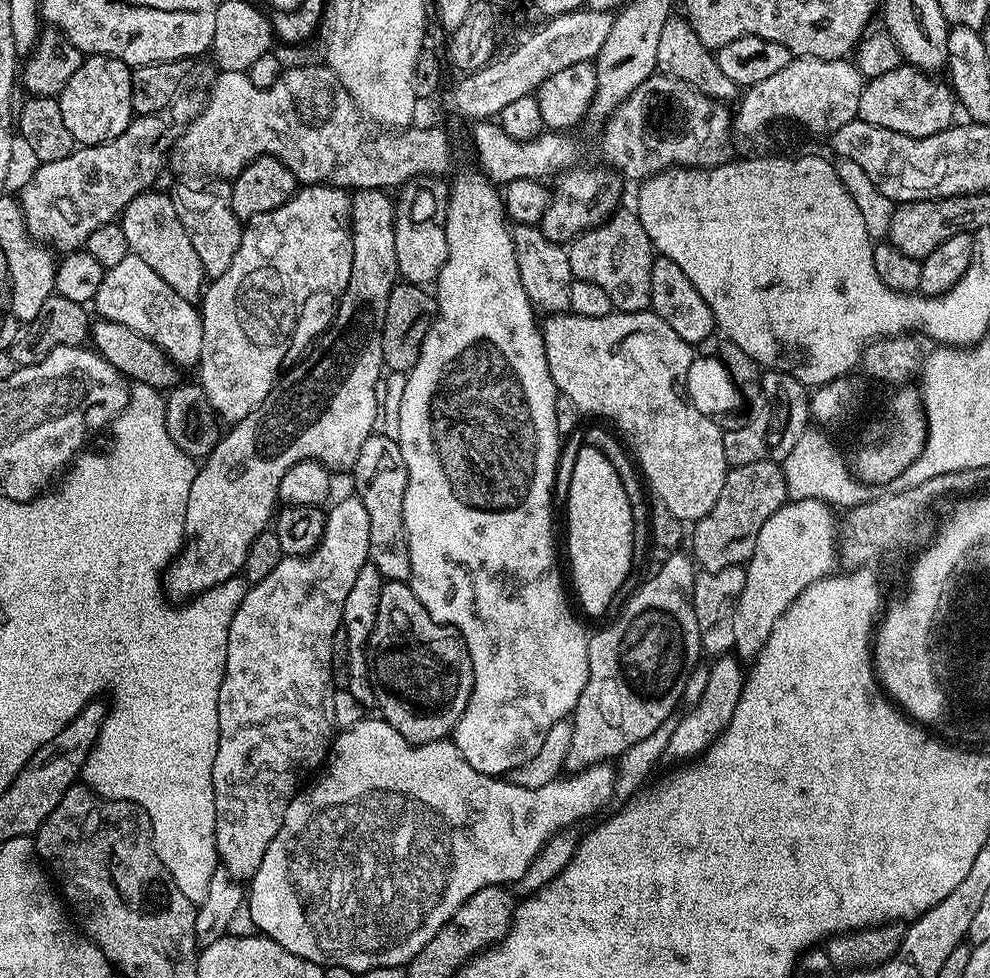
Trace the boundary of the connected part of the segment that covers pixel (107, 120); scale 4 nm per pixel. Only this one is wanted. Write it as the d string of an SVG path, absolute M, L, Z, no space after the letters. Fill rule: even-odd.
M103 54L89 55L74 70L74 78L66 82L66 86L59 94L62 119L70 129L73 141L77 145L105 144L128 129L129 122L134 118L132 103L130 102L130 82L132 68L113 56Z

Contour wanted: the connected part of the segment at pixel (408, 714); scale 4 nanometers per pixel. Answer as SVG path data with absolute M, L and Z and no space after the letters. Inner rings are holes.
M384 581L382 596L378 598L378 618L372 627L366 651L370 657L367 683L372 684L376 704L380 707L379 715L386 723L394 726L394 730L398 730L398 734L402 734L402 738L411 744L425 744L453 735L458 718L462 718L472 693L474 666L459 630L434 622L407 582Z

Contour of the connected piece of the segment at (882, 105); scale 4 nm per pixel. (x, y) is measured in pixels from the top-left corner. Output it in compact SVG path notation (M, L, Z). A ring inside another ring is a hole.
M901 63L898 70L867 81L858 102L859 119L914 138L926 138L953 127L956 112L958 116L956 93L947 83L936 85L932 80L935 79L921 68Z

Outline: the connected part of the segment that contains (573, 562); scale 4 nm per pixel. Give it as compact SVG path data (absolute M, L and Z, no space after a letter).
M587 442L581 443L581 448L577 450L576 457L572 460L572 469L568 472L568 564L572 567L572 584L576 587L576 600L580 603L579 611L585 612L588 616L600 616L612 604L612 599L620 592L620 587L624 584L624 579L628 576L628 571L634 567L632 551L634 550L634 518L630 510L630 498L626 498L626 489L622 486L622 478L618 478L618 470L610 466L610 458L602 454L594 446Z

